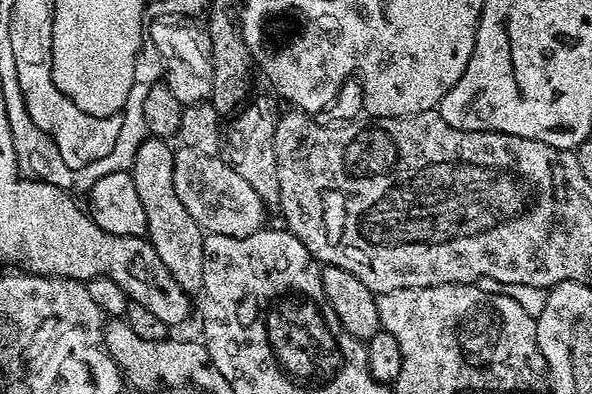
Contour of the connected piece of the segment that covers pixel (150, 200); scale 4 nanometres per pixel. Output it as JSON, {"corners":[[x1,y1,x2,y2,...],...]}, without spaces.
{"corners":[[145,137,139,144,135,152,135,160,131,167,131,173,135,180,135,189,139,192,139,201,143,204,143,212,147,212,147,241,155,248,159,260,163,260,167,272,175,276,179,288,183,288,190,296,201,294,203,284,203,240,205,234,191,220,191,215,187,213,187,208,183,208,183,203,179,201,179,196,175,193,175,176,173,175,173,151,174,147,164,138]]}

